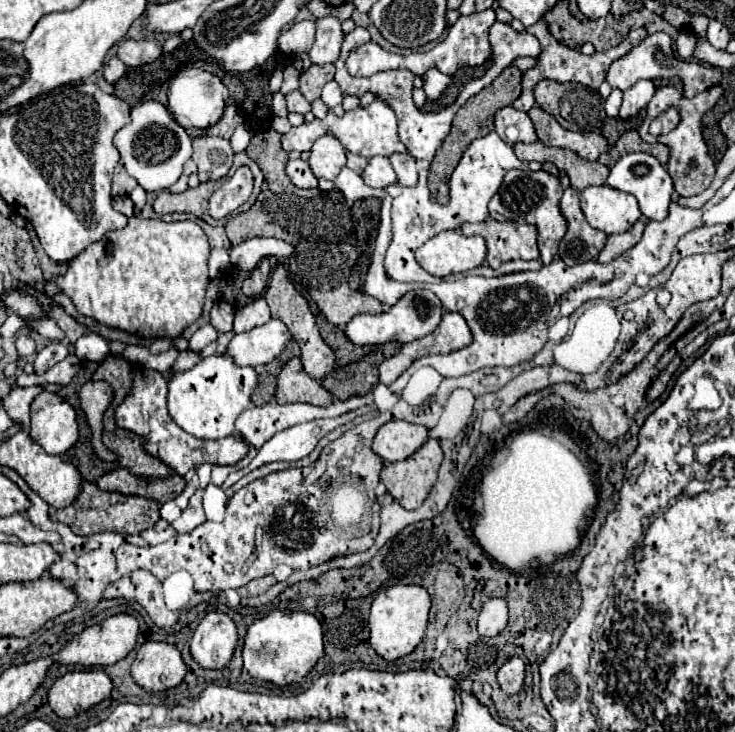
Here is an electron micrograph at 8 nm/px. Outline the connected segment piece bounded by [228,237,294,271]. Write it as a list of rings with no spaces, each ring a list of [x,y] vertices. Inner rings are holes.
[[[254,237],[254,239],[246,239],[244,243],[240,243],[236,247],[230,247],[228,251],[230,251],[234,265],[238,265],[244,271],[252,271],[264,257],[270,257],[270,255],[290,257],[294,253],[294,245],[274,239],[274,237],[270,237],[270,239]]]

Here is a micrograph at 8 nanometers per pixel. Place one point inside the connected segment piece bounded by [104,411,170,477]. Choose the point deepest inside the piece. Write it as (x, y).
(129, 447)

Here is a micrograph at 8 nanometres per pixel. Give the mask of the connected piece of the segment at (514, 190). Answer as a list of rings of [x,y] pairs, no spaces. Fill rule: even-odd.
[[[514,169],[504,175],[502,187],[488,203],[488,211],[490,211],[490,217],[496,221],[518,221],[518,223],[536,225],[538,227],[540,259],[548,265],[548,263],[552,263],[554,255],[558,253],[558,243],[562,241],[566,227],[568,227],[568,223],[560,211],[562,193],[564,193],[564,187],[560,185],[560,179],[550,173],[530,171],[530,169]]]

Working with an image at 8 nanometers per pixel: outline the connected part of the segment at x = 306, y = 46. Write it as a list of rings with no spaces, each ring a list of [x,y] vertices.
[[[300,21],[294,23],[288,31],[284,31],[278,39],[278,49],[286,55],[294,53],[308,53],[314,43],[316,21]]]

